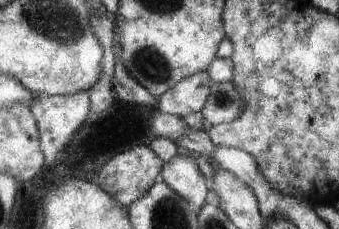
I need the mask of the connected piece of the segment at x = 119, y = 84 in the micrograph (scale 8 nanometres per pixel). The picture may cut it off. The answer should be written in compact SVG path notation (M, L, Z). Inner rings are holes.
M117 17L114 22L114 75L112 78L112 89L116 98L120 98L126 103L133 103L136 105L157 105L155 97L142 87L125 68L124 61L120 57L120 29L118 27Z

